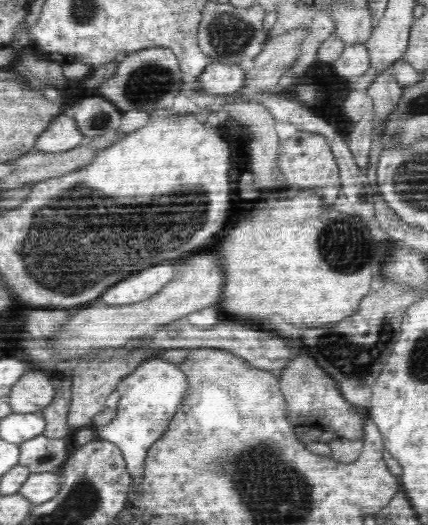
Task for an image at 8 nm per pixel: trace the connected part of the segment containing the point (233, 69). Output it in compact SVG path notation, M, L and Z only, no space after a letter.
M212 62L197 76L201 89L209 94L229 95L245 86L245 74L239 64Z

